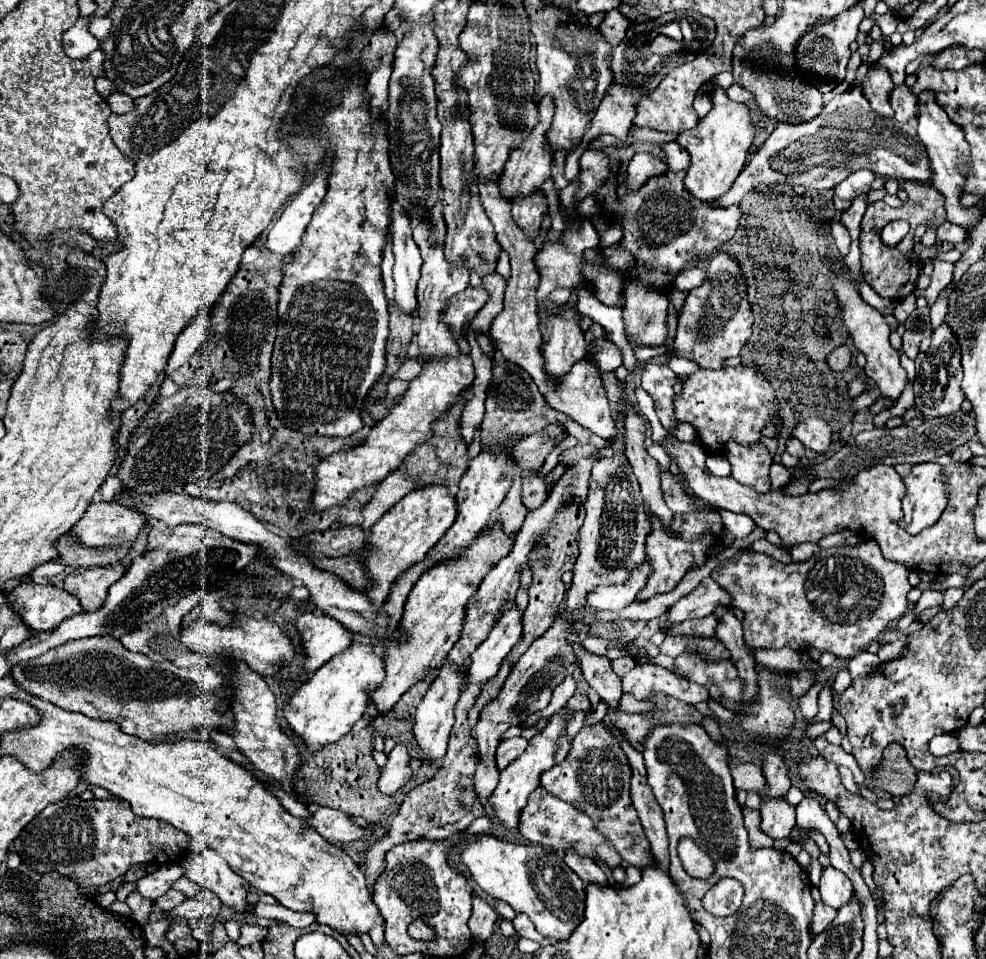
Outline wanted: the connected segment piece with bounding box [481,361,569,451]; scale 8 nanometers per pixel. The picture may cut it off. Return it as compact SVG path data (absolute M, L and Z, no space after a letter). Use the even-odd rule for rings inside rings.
M515 363L493 365L493 377L487 387L485 399L485 417L481 423L481 449L483 451L501 451L515 439L525 439L529 435L537 435L549 423L565 423L567 415L553 411L539 389L535 387L533 379Z

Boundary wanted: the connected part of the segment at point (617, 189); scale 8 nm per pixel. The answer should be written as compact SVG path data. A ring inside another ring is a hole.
M609 145L609 147L601 147L601 151L611 159L609 161L609 169L611 169L611 175L609 179L593 193L597 205L599 205L599 215L605 217L605 223L607 225L613 225L613 223L619 223L623 225L623 237L621 237L621 249L629 251L629 253L635 253L635 267L633 267L633 273L623 273L623 279L625 281L633 281L637 285L643 285L647 287L649 291L657 291L657 293L669 293L673 291L673 283L675 283L675 277L679 271L683 271L683 267L687 265L695 265L697 263L697 257L701 257L701 253L715 253L723 243L727 243L735 231L737 231L737 225L739 225L739 219L741 219L741 211L737 205L733 207L715 207L715 205L709 205L705 201L699 201L695 199L683 185L683 177L685 177L685 171L667 171L663 175L657 175L657 177L651 177L647 179L647 183L639 189L639 191L629 191L627 189L627 165L631 161L631 157L635 155L633 153L633 147L623 147L623 145Z

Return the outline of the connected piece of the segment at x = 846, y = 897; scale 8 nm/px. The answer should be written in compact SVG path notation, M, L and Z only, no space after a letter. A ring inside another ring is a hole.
M823 867L821 881L819 881L819 893L825 905L839 909L843 907L843 903L849 903L853 899L853 885L835 867Z

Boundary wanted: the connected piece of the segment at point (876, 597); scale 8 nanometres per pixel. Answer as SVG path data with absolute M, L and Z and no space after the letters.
M861 541L859 545L853 547L821 549L805 563L789 563L789 565L783 565L777 559L757 551L745 551L737 559L727 561L719 569L713 569L711 577L731 593L733 607L739 607L745 613L743 635L749 647L755 649L791 647L795 651L815 647L819 651L831 651L841 659L851 659L855 657L857 651L861 651L873 639L877 639L889 627L891 621L899 619L907 611L907 593L911 591L911 585L907 581L909 571L911 569L903 567L903 563L887 561L881 555L881 549L875 541Z

